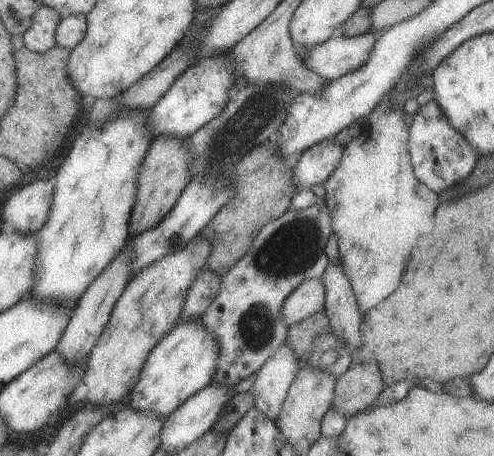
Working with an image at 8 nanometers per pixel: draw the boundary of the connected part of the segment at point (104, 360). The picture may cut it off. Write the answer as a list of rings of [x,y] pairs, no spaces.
[[[197,234],[177,253],[146,265],[129,280],[111,312],[106,328],[85,359],[83,383],[89,390],[85,403],[96,406],[116,404],[132,391],[149,353],[177,325],[189,288],[206,267],[211,252],[210,239]]]

